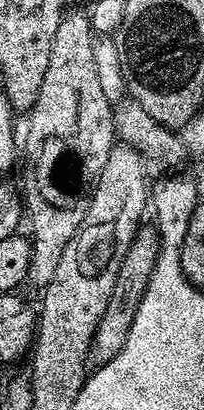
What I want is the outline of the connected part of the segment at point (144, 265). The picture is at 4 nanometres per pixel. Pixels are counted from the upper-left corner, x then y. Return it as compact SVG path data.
M140 229L127 249L127 255L123 257L123 263L119 269L119 275L113 288L113 296L109 296L109 304L105 308L105 316L97 324L97 332L91 341L91 358L96 363L102 364L113 360L117 352L125 344L129 336L129 328L133 324L133 316L137 304L141 304L141 296L149 284L149 276L155 271L155 261L159 255L159 236L154 229Z

